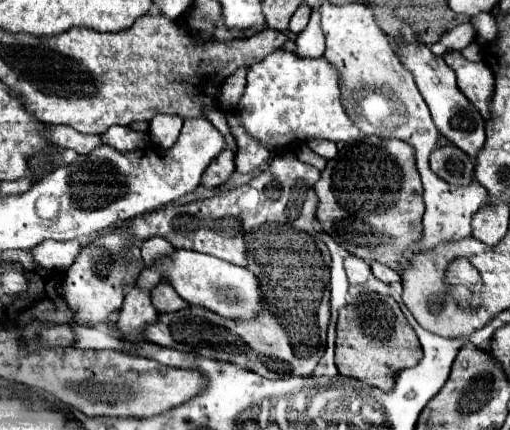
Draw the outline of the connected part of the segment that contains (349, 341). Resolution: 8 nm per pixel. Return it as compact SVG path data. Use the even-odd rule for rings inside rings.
M383 297L383 303L379 303L379 317L375 311L375 315L367 315L367 319L363 319L351 303L339 311L335 365L343 377L359 379L387 393L395 387L395 375L401 369L419 363L421 357L423 351L419 347L419 339L393 297Z

